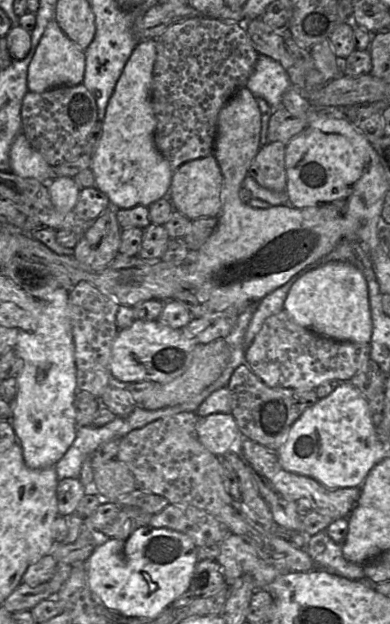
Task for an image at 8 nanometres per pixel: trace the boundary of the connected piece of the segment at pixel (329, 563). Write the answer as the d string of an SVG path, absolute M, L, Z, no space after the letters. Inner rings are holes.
M325 530L311 537L308 554L319 570L326 570L350 580L366 577L363 566L348 562L343 556L342 544L333 541Z

